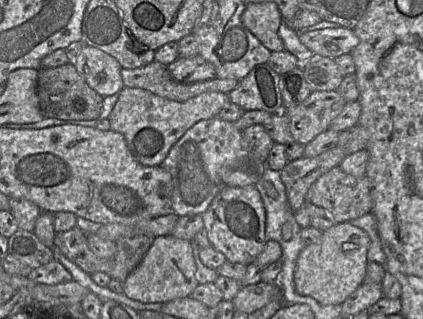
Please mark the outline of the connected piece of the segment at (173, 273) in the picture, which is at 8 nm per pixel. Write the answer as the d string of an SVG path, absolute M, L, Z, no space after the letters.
M171 234L155 237L143 260L127 276L122 285L123 293L128 298L142 303L166 303L190 297L199 285L190 241L176 238Z

